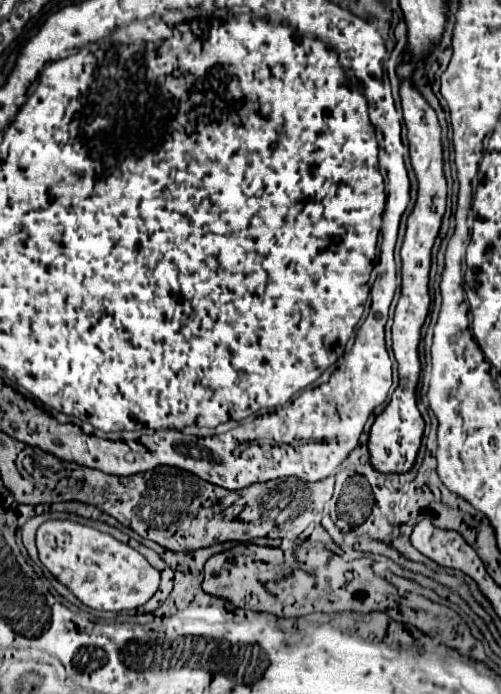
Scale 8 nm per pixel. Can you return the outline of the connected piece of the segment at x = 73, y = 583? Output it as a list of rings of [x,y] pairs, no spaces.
[[[50,519],[38,527],[40,561],[84,605],[98,611],[126,611],[144,605],[160,585],[160,573],[130,545],[70,519]]]

